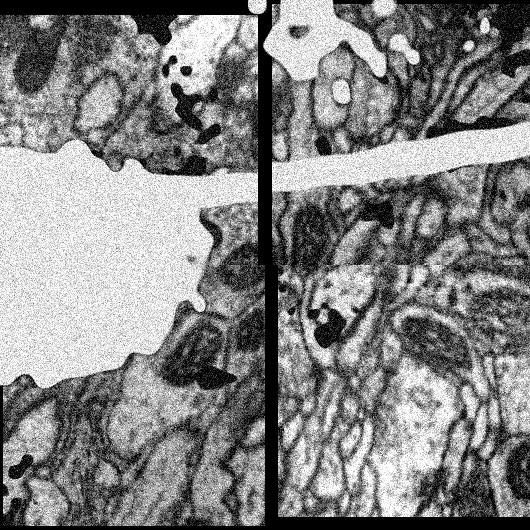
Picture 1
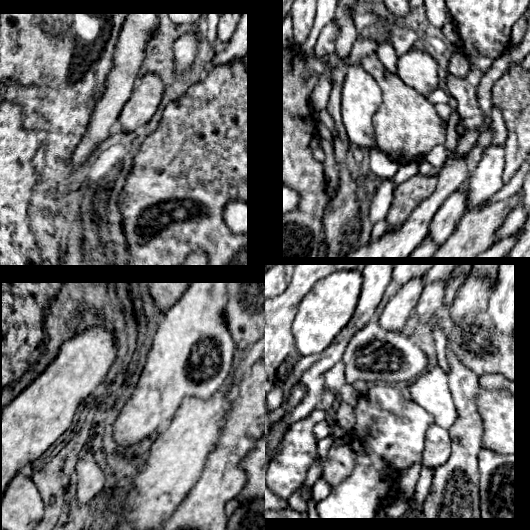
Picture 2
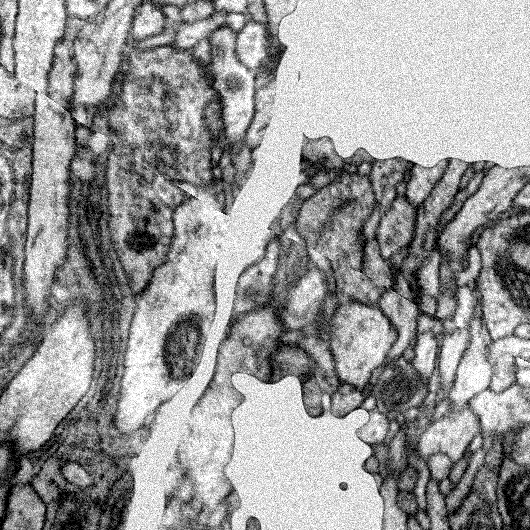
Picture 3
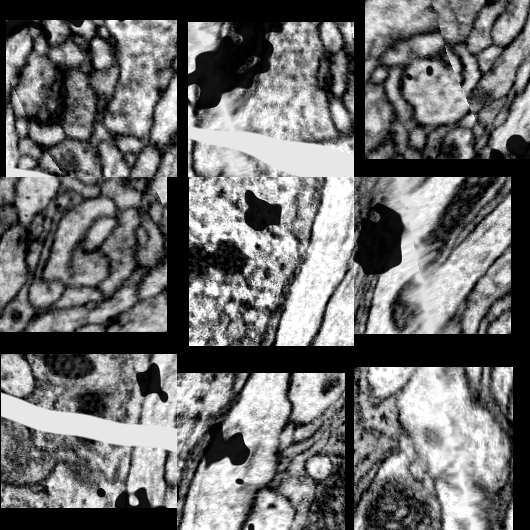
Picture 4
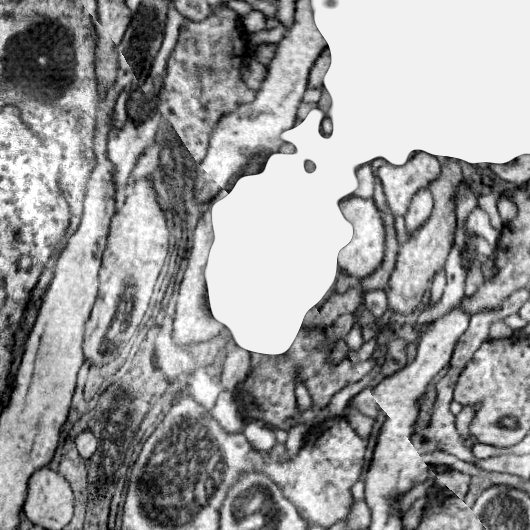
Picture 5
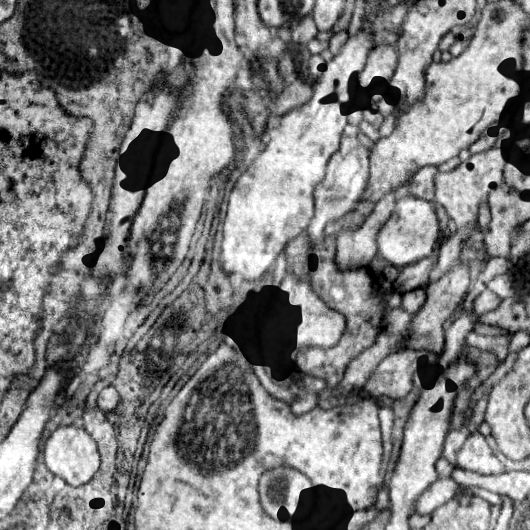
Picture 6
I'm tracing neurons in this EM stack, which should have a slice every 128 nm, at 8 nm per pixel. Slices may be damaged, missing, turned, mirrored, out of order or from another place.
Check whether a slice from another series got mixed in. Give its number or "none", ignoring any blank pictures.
none

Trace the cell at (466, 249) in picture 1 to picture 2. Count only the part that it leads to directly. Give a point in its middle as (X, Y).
(397, 311)

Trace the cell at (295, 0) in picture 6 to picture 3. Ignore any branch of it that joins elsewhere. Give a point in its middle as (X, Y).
(148, 20)

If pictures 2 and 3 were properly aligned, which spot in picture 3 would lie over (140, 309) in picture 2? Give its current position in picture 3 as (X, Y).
(97, 336)

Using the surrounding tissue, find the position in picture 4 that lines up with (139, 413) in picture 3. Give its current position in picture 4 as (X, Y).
(377, 417)

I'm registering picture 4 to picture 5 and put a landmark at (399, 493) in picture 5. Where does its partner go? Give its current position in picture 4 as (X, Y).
(66, 320)

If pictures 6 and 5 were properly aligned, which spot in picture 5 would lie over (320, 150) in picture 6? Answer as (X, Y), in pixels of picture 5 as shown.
(268, 145)

